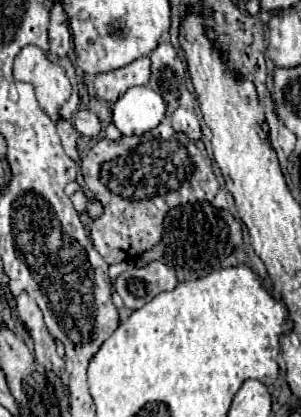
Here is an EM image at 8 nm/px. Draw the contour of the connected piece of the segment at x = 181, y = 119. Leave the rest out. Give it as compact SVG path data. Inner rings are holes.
M178 108L178 110L170 116L170 122L172 122L172 128L174 128L176 132L182 132L182 134L186 134L186 136L192 138L192 140L198 140L198 138L202 136L198 116L196 116L194 110L190 110L190 108Z

